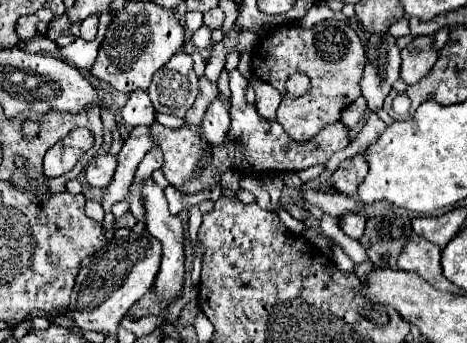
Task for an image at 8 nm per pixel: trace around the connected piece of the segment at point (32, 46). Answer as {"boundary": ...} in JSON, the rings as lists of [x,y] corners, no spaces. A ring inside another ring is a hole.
{"boundary":[[[37,36],[33,42],[29,42],[27,46],[25,44],[17,44],[21,50],[25,50],[25,52],[37,52],[37,54],[51,54],[51,56],[59,56],[59,46],[53,42],[53,40],[49,40],[47,36]]]}

